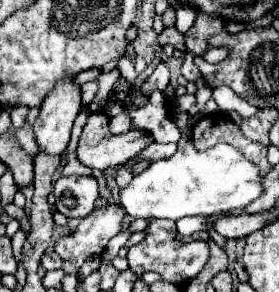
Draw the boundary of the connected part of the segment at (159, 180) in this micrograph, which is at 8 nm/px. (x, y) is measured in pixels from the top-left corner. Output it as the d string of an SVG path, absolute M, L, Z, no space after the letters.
M183 132L177 153L169 159L153 161L145 171L133 175L129 185L119 189L119 205L129 217L181 219L187 215L219 215L247 207L263 193L263 177L233 145L219 143L207 151L195 151L188 132Z

